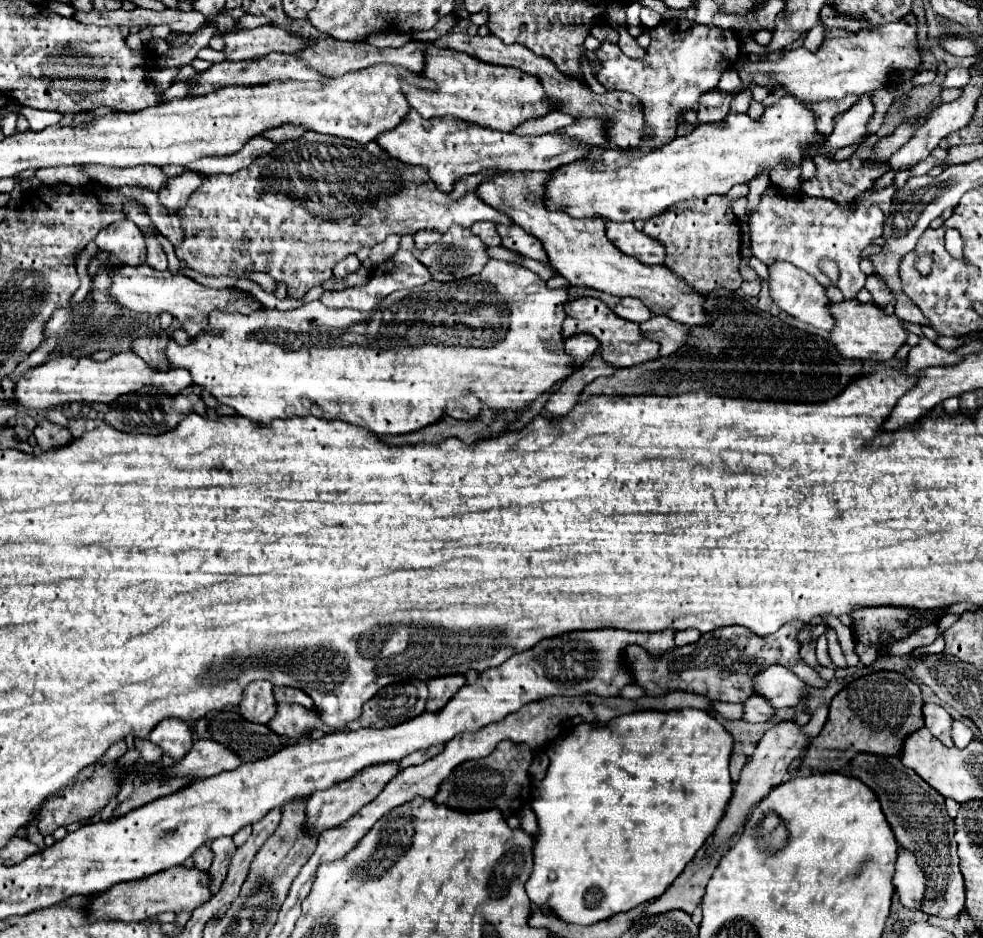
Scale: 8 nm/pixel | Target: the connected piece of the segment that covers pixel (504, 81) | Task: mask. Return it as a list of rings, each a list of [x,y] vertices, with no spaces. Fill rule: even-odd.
[[[429,47],[421,77],[435,81],[439,87],[439,91],[423,91],[411,87],[407,93],[411,107],[419,111],[425,119],[449,115],[467,125],[491,127],[497,131],[513,131],[521,123],[529,119],[541,119],[549,111],[553,111],[553,105],[549,103],[539,77],[527,75],[515,67],[489,65],[459,51]]]

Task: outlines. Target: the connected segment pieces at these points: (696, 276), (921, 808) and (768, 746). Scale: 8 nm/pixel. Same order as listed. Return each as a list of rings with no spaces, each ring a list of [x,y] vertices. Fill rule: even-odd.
[[[723,197],[678,201],[671,207],[671,211],[651,217],[643,227],[643,233],[657,239],[665,247],[665,265],[703,295],[709,295],[719,287],[737,291],[743,283],[739,275],[741,227],[737,221],[731,221],[729,205],[725,205],[725,209],[719,209],[719,203],[723,203],[721,199]],[[710,210],[713,213],[707,215]]]
[[[861,753],[857,755],[847,771],[853,777],[859,777],[867,787],[877,795],[881,809],[895,833],[895,839],[901,847],[907,847],[907,839],[911,841],[911,849],[917,857],[917,863],[925,875],[925,901],[919,911],[929,917],[951,919],[963,911],[965,891],[963,891],[963,875],[959,871],[959,857],[953,839],[953,819],[945,811],[945,799],[933,787],[927,787],[915,771],[905,767],[899,757],[879,757]]]
[[[779,721],[773,723],[771,729],[763,735],[763,739],[757,743],[753,759],[747,763],[747,767],[743,769],[743,775],[739,779],[739,787],[735,787],[733,799],[727,805],[727,811],[713,835],[713,847],[717,847],[719,843],[731,839],[733,835],[739,833],[739,829],[743,827],[743,821],[747,819],[747,815],[751,813],[751,809],[755,807],[755,803],[759,803],[761,799],[765,799],[769,795],[769,791],[773,787],[777,787],[779,783],[783,783],[787,779],[787,767],[791,765],[791,761],[801,753],[803,745],[807,741],[807,735],[801,733],[801,725],[795,725],[793,721]]]

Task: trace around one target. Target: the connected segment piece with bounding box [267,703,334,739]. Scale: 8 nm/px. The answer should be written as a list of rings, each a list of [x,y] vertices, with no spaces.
[[[277,703],[275,707],[275,717],[267,723],[267,727],[281,735],[281,737],[299,737],[305,729],[319,729],[325,734],[334,732],[334,729],[325,725],[315,711],[299,707],[299,705],[289,705],[289,703]]]

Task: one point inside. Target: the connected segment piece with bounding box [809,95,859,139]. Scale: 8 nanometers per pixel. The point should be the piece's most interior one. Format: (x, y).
(825, 112)

